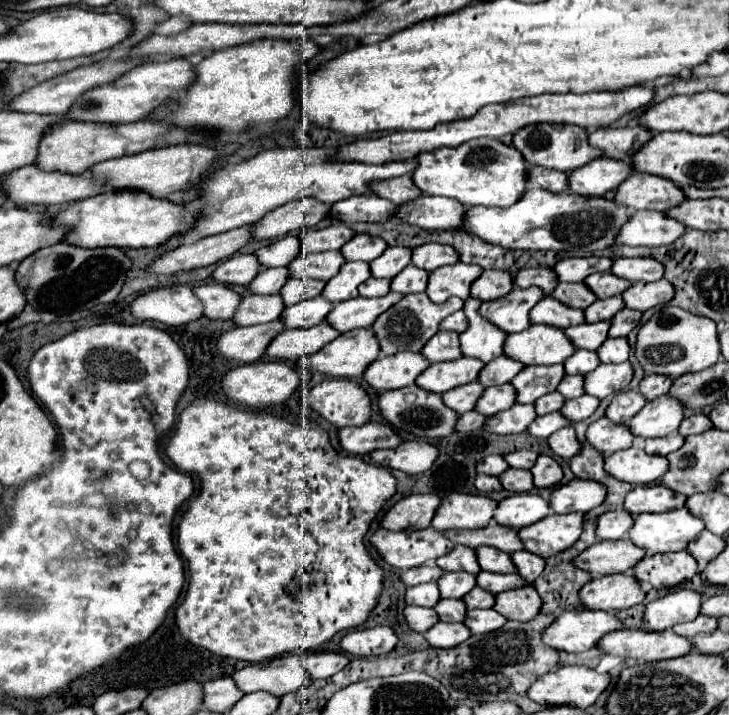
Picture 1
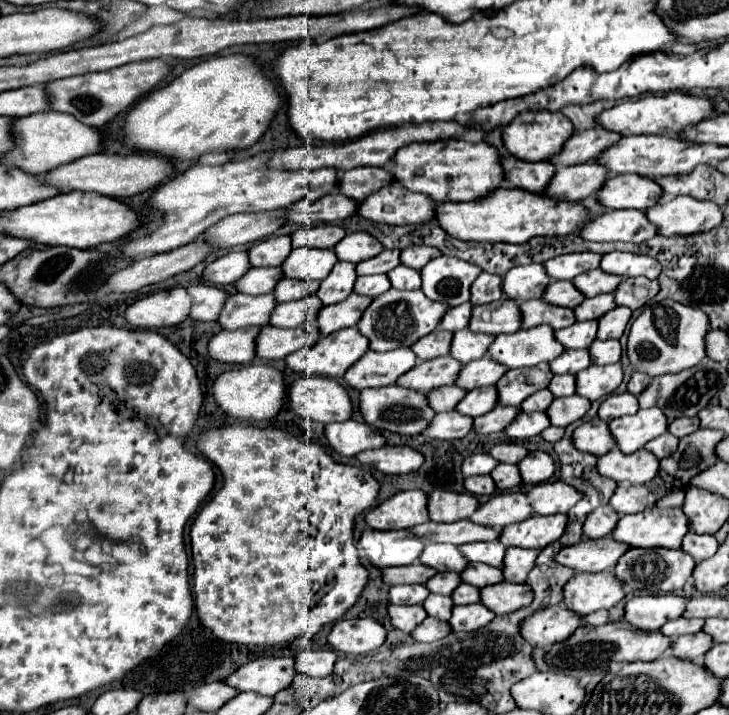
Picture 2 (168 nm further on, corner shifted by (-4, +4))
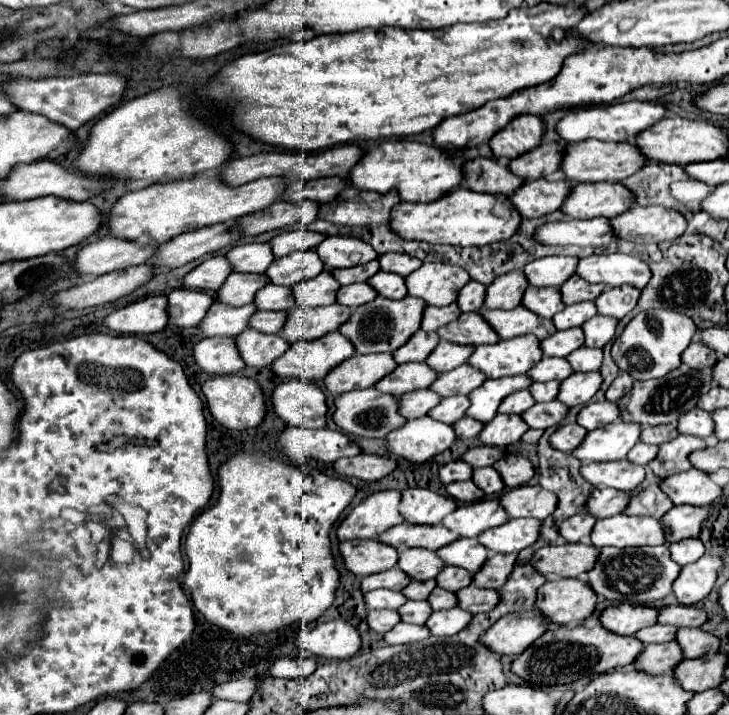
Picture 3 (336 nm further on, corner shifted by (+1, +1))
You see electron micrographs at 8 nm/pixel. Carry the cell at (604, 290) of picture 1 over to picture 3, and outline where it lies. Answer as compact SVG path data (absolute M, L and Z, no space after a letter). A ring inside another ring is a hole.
M572 275L572 279L568 279L560 287L562 299L566 305L574 305L580 301L594 301L604 289L606 289L606 285L592 285L588 281L584 281L580 275Z

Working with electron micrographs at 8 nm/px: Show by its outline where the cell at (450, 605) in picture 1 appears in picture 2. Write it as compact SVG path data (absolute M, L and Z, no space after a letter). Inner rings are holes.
M429 594L427 600L423 602L423 608L429 616L439 618L439 620L449 620L451 616L451 608L453 602L449 600L449 596L437 596L437 594Z

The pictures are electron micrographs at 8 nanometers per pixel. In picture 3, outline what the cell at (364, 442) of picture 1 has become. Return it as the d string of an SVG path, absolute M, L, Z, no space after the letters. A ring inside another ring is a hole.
M288 425L280 437L284 453L304 463L306 459L320 459L324 463L334 463L340 457L354 457L362 449L348 439L346 433L334 429L300 429Z

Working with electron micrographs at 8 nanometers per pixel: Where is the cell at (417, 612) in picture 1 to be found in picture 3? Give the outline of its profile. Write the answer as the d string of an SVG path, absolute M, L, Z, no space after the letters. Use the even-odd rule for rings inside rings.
M392 609L368 611L368 627L376 633L388 633L396 623L400 623L400 613Z

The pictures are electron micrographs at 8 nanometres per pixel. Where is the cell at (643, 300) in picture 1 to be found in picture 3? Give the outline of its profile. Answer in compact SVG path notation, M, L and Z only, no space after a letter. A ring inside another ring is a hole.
M622 285L622 287L610 287L606 289L598 299L596 307L600 315L610 315L616 319L622 319L628 311L632 311L640 299L640 289L632 285Z

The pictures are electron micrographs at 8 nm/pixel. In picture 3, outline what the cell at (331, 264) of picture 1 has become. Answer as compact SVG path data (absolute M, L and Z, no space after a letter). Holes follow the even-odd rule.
M294 251L286 257L276 259L266 275L276 285L296 285L300 281L316 277L320 271L324 271L324 263L320 263L320 257L316 251Z

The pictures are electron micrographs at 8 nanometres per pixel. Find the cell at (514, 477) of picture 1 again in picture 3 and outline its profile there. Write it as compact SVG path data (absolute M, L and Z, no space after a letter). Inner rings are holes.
M486 467L486 469L474 469L474 483L486 493L486 495L500 495L504 491L504 481L500 477L500 473L494 467Z

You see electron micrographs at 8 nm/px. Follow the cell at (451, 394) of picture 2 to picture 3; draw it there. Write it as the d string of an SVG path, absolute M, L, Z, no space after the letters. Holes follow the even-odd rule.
M430 389L412 391L412 393L400 397L400 413L402 413L406 419L424 417L424 415L428 415L428 411L434 409L440 401L442 401L442 397L436 395L436 393L430 391Z

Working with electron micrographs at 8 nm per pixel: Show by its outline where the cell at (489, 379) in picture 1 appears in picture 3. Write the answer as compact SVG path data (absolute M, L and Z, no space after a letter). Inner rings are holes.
M464 363L464 365L456 367L448 373L442 373L440 379L436 379L436 383L430 389L436 391L442 397L468 395L470 391L480 387L484 381L486 381L486 375L482 371L478 371L476 367Z

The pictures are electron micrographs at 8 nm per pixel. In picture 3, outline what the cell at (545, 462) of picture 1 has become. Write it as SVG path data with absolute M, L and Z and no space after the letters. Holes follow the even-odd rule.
M506 453L504 459L500 459L500 463L494 465L494 469L502 475L502 481L508 489L526 485L534 477L534 465L526 457L512 453Z

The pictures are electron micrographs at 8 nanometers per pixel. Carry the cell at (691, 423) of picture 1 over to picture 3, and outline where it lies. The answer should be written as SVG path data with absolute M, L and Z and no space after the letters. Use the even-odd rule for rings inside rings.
M660 425L660 427L644 427L640 441L650 443L650 445L662 445L670 439L676 439L680 433L674 425Z

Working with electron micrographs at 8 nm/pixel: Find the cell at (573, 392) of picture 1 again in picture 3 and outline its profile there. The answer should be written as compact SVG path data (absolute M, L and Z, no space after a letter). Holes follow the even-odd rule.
M546 381L546 383L534 383L530 387L536 401L554 401L560 391L560 381Z

